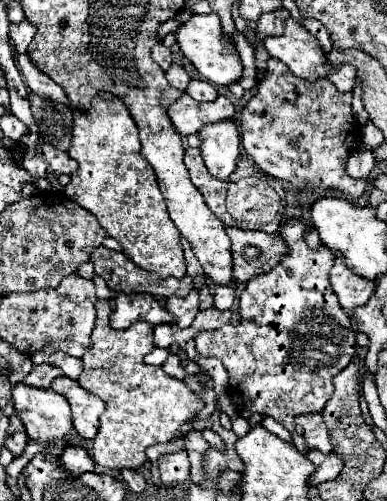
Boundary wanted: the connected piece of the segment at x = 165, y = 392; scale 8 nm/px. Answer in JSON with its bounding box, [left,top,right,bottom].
[77,301,205,469]

